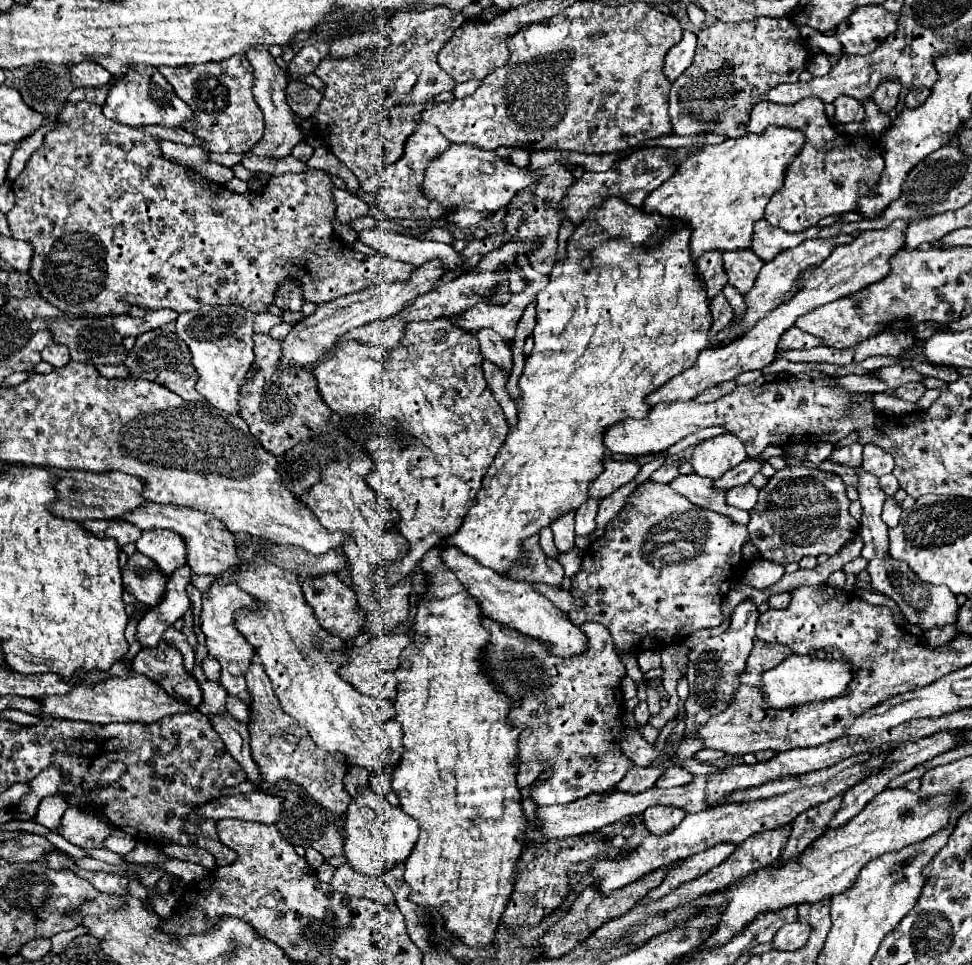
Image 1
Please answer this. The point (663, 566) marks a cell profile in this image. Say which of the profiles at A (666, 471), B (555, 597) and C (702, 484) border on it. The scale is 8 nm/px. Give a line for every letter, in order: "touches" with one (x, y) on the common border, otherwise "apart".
A: touches (658, 481)
B: touches (579, 599)
C: touches (705, 508)

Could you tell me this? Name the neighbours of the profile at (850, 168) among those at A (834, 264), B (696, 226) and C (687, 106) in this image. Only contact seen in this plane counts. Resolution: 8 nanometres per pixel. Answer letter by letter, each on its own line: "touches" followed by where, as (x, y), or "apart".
A: apart
B: touches (788, 163)
C: touches (749, 117)

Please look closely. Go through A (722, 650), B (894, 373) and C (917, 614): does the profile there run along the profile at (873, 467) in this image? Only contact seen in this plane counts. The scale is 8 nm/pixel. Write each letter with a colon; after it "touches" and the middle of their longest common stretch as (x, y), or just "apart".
A: apart
B: apart
C: touches (869, 473)

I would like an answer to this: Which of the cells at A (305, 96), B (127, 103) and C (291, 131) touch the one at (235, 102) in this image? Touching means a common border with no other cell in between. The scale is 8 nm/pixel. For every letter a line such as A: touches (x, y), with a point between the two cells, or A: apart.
A: apart
B: touches (177, 96)
C: touches (255, 101)

